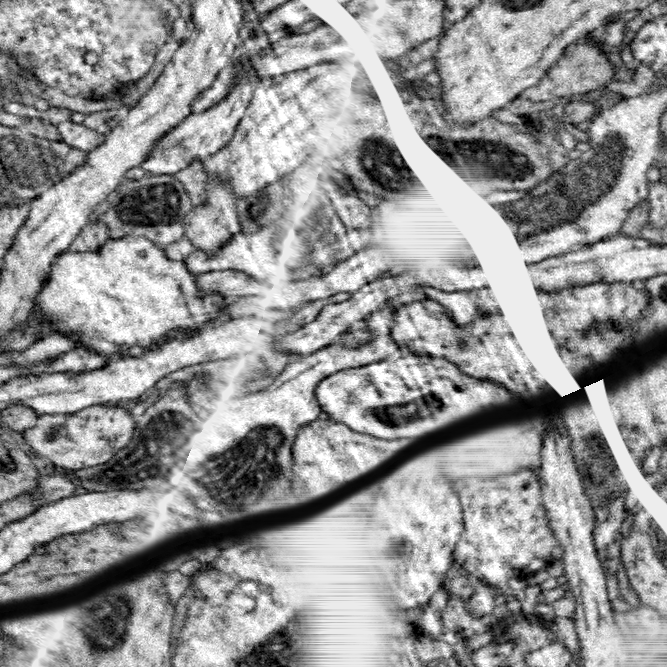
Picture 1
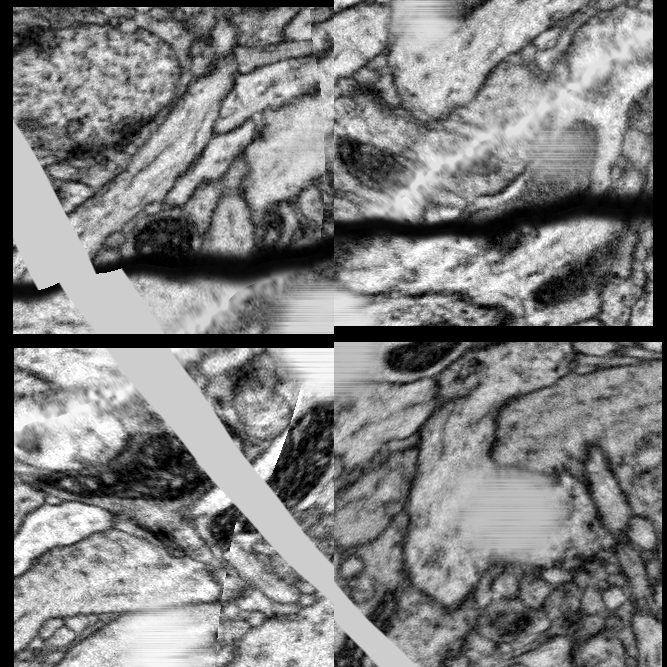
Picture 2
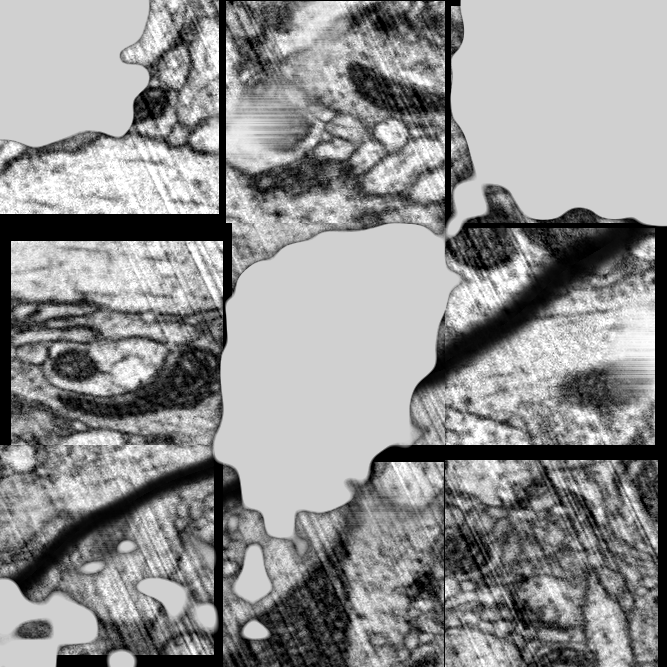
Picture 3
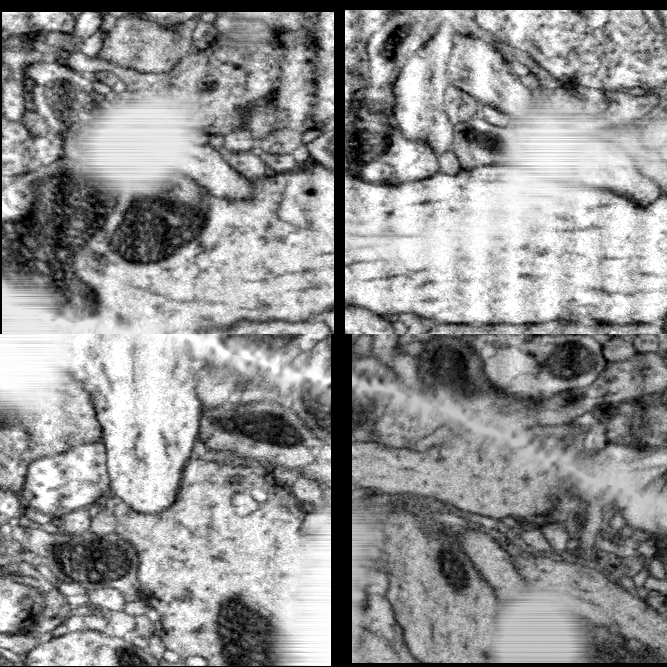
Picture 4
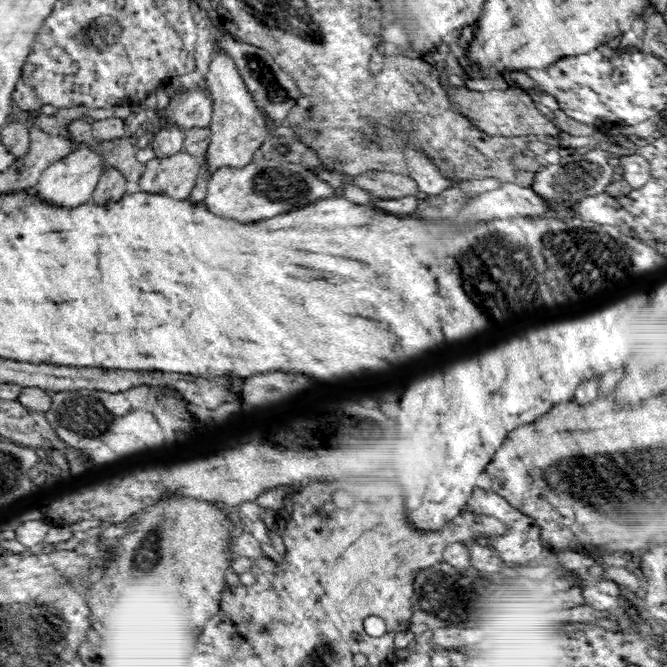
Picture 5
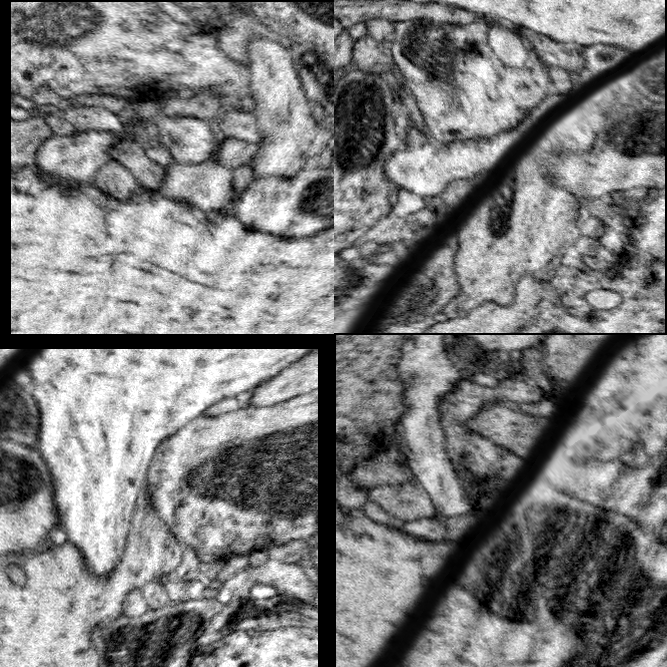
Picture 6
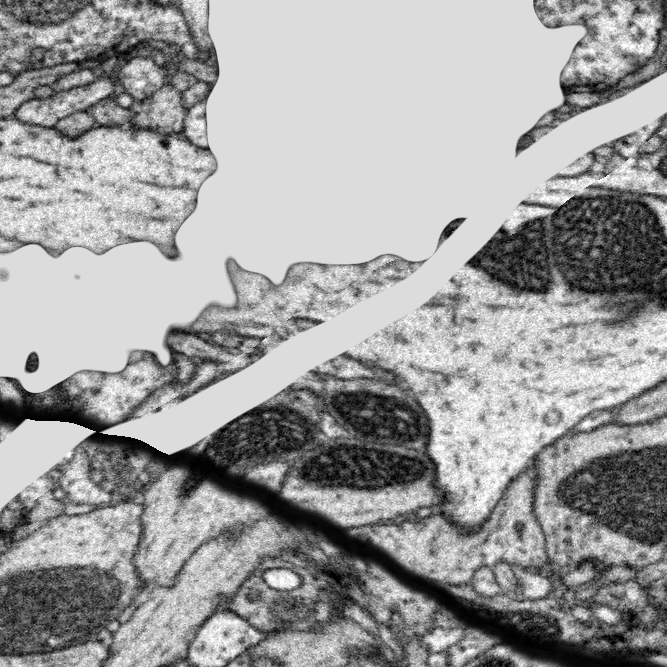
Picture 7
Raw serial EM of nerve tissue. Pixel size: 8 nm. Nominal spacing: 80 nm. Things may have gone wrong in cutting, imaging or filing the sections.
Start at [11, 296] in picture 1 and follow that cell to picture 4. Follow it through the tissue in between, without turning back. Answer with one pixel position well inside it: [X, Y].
[475, 68]

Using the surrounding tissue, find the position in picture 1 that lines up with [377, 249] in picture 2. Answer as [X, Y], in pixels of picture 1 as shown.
[363, 314]

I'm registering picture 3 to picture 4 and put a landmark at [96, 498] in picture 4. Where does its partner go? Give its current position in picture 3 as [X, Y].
[457, 480]

